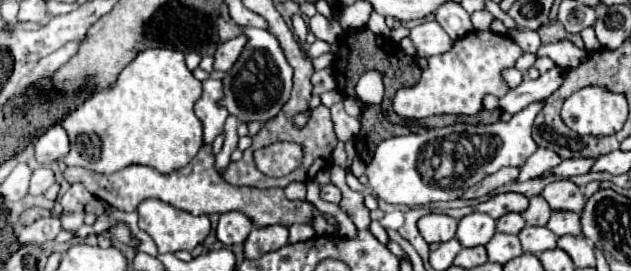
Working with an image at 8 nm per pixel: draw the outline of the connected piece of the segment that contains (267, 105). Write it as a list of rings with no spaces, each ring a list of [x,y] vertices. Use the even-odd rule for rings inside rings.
[[[243,27],[243,33],[247,35],[249,43],[245,45],[245,51],[237,59],[235,67],[231,67],[231,71],[223,79],[225,95],[227,95],[223,103],[227,103],[229,113],[235,115],[239,121],[243,123],[261,121],[263,123],[275,117],[281,111],[283,103],[289,99],[293,71],[275,35],[263,29],[255,29],[255,27]]]

